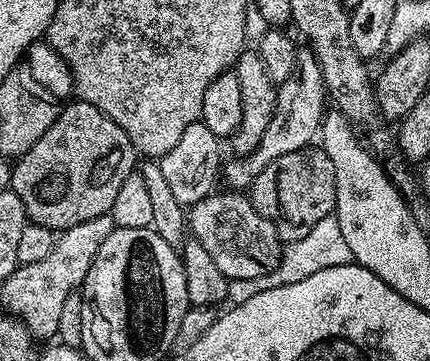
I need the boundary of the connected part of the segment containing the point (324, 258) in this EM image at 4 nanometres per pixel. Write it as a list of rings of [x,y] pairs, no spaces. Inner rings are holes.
[[[336,215],[323,218],[323,222],[318,222],[304,238],[290,240],[281,249],[279,264],[271,274],[263,278],[239,278],[229,281],[229,299],[230,305],[242,304],[247,302],[255,294],[263,290],[271,290],[275,286],[291,286],[291,282],[303,282],[310,274],[319,274],[319,270],[331,270],[331,266],[343,266],[344,264],[354,263],[351,249],[347,246],[347,241],[343,239],[343,230],[339,230],[339,222]]]

